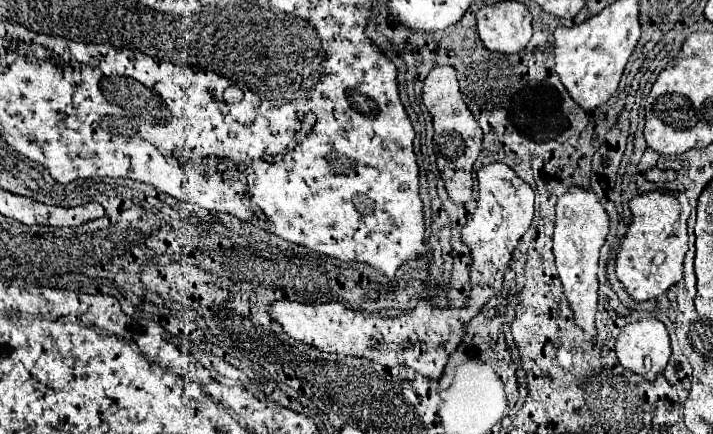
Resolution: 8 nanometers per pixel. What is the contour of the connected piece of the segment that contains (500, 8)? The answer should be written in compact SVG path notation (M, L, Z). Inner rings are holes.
M502 1L476 13L478 35L488 51L520 53L532 37L532 15L524 3Z

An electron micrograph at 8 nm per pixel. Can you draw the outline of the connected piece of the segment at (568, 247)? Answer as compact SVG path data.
M572 187L558 199L556 205L556 229L554 229L554 257L558 277L564 287L564 295L574 313L574 323L586 333L590 343L596 343L596 289L598 289L598 251L608 235L608 215L598 203L596 193L588 189Z

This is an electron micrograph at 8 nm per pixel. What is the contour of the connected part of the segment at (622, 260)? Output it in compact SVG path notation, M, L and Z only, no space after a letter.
M650 191L630 199L632 223L616 253L616 277L634 301L648 301L666 293L682 281L684 255L688 251L686 221L690 215L688 199L672 191Z

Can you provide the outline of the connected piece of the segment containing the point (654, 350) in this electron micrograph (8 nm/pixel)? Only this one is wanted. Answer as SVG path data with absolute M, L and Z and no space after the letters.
M650 317L650 319L642 319L636 323L630 323L626 327L620 329L620 335L616 339L616 357L620 361L620 365L636 375L642 375L646 381L654 381L656 375L660 375L670 359L670 339L668 339L668 331L664 327L662 321Z

